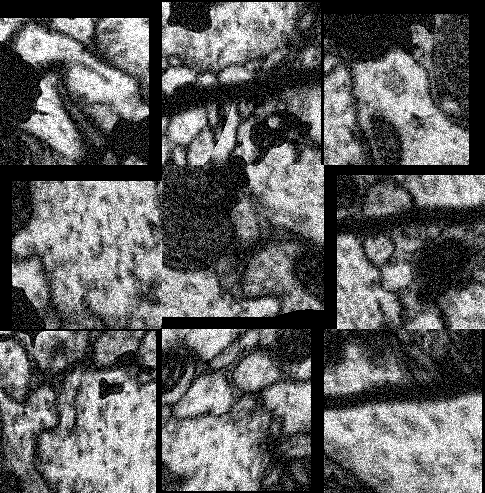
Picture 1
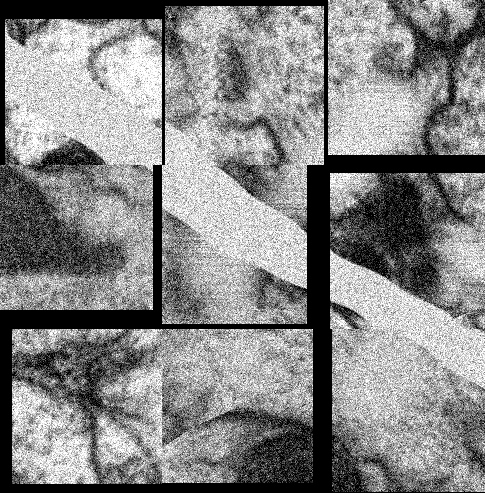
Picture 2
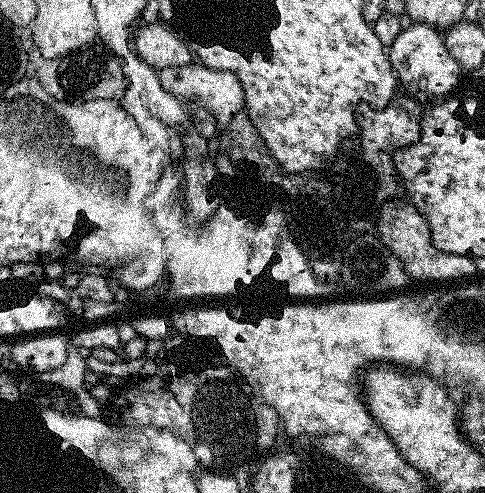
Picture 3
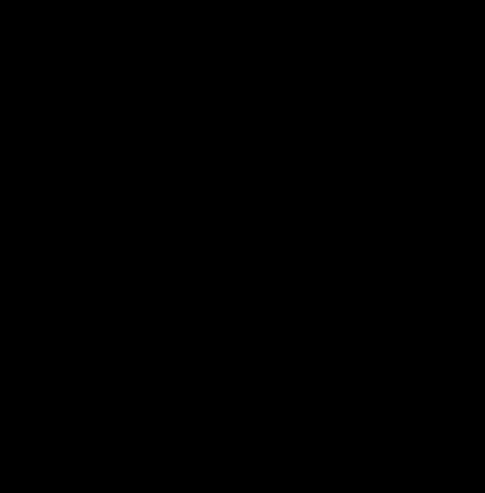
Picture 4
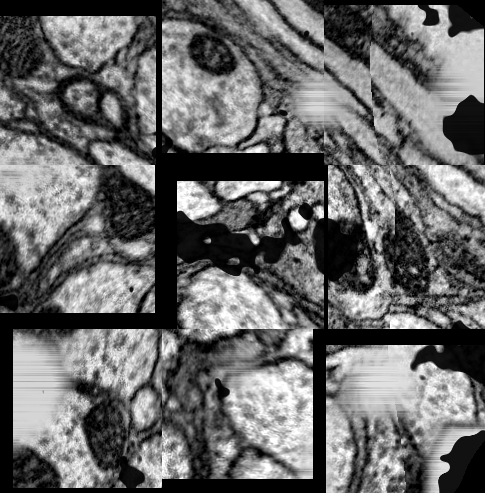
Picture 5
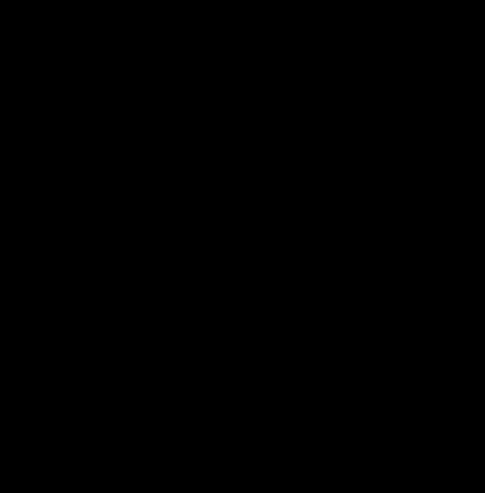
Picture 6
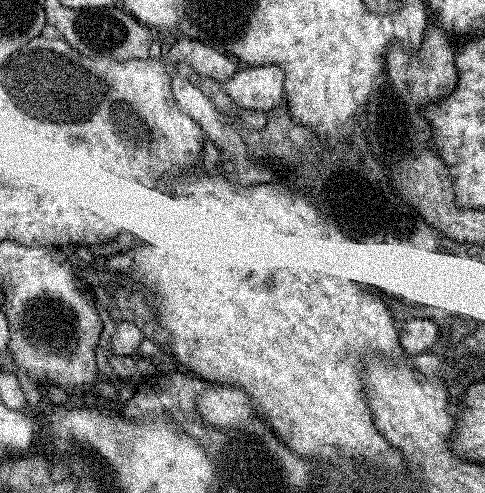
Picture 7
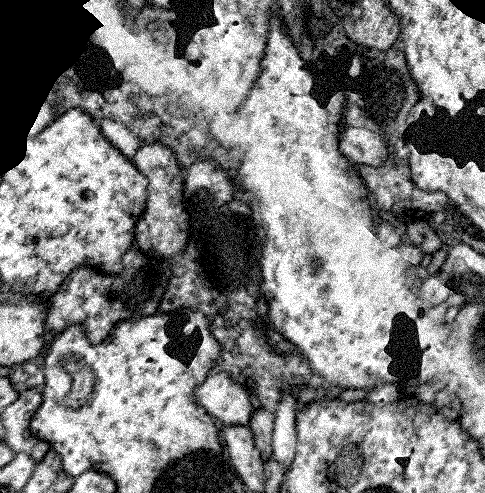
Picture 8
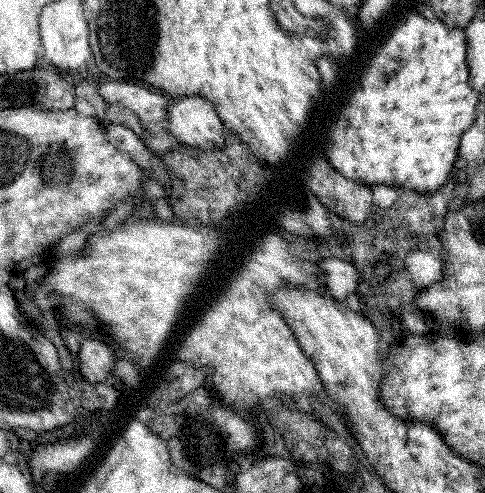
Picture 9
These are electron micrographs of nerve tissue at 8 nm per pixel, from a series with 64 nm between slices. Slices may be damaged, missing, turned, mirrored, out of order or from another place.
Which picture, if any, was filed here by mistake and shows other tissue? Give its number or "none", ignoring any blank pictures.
5

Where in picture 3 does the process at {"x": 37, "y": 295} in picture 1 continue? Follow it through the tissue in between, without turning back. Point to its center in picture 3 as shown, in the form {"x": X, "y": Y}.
{"x": 219, "y": 92}

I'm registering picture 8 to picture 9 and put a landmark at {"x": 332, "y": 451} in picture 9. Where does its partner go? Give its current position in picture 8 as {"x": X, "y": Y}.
{"x": 308, "y": 0}

